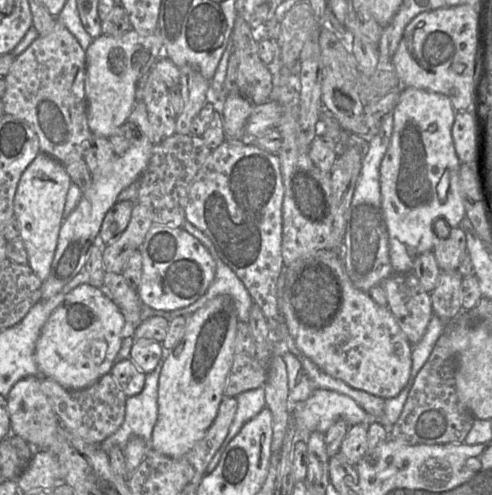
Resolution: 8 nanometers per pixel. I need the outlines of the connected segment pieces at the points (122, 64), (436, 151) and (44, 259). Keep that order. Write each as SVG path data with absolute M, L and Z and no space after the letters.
M133 28L118 37L101 35L93 39L86 50L85 96L87 122L93 135L109 138L129 118L137 102L136 88L142 77L147 77L155 62L163 55L164 43L160 33L141 35Z
M402 86L399 102L393 110L390 144L379 169L381 207L389 235L389 256L394 272L412 272L416 257L426 251L433 251L439 240L434 231L437 220L443 219L452 228L459 226L466 216L459 182L461 162L456 155L452 138L455 115L456 111L447 96Z
M40 152L23 172L14 197L14 217L19 223L20 237L28 254L28 265L45 281L56 252L63 212L72 180L65 166Z

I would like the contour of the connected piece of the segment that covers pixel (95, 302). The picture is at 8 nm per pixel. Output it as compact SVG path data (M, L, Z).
M90 284L79 285L66 295L41 330L35 350L35 361L41 376L51 378L70 390L87 388L111 372L121 348L125 325L125 318L118 306L100 288Z

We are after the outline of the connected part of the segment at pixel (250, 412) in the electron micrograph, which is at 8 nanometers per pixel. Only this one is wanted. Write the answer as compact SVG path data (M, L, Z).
M264 387L242 392L235 398L237 399L237 410L234 419L226 438L209 462L205 474L211 473L215 469L226 446L238 434L243 425L266 407Z

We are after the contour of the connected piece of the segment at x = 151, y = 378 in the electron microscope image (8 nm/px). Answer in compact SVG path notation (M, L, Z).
M163 359L154 371L145 375L143 390L126 400L125 418L118 430L101 442L100 448L108 452L113 447L123 449L133 436L150 443L158 417L158 382Z

